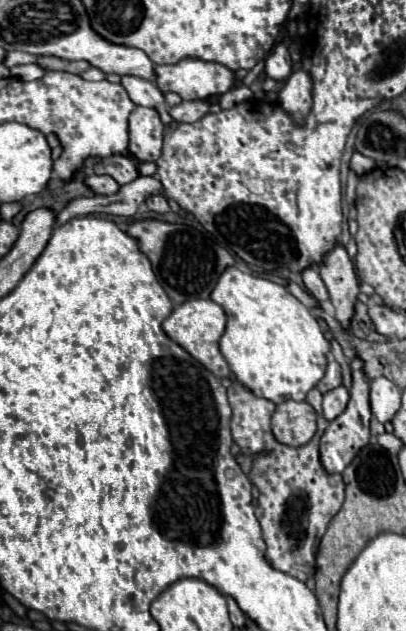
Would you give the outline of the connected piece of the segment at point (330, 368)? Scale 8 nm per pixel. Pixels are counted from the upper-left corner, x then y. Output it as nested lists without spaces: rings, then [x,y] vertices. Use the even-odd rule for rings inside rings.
[[[329,353],[329,365],[327,365],[325,377],[319,381],[317,389],[319,389],[321,393],[327,393],[327,391],[331,391],[331,389],[335,389],[335,387],[339,387],[339,385],[341,385],[341,367],[339,367],[339,363],[333,359],[333,355]]]

